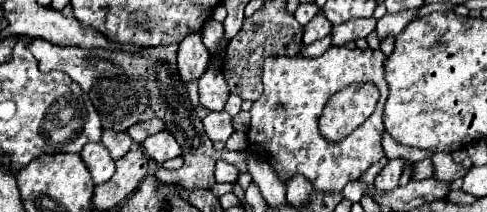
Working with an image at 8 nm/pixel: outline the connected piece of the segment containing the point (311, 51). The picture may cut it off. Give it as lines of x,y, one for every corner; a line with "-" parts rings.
331,34
321,40
317,40
305,46
308,47
302,48
299,52
301,56
313,58
319,57
331,46

